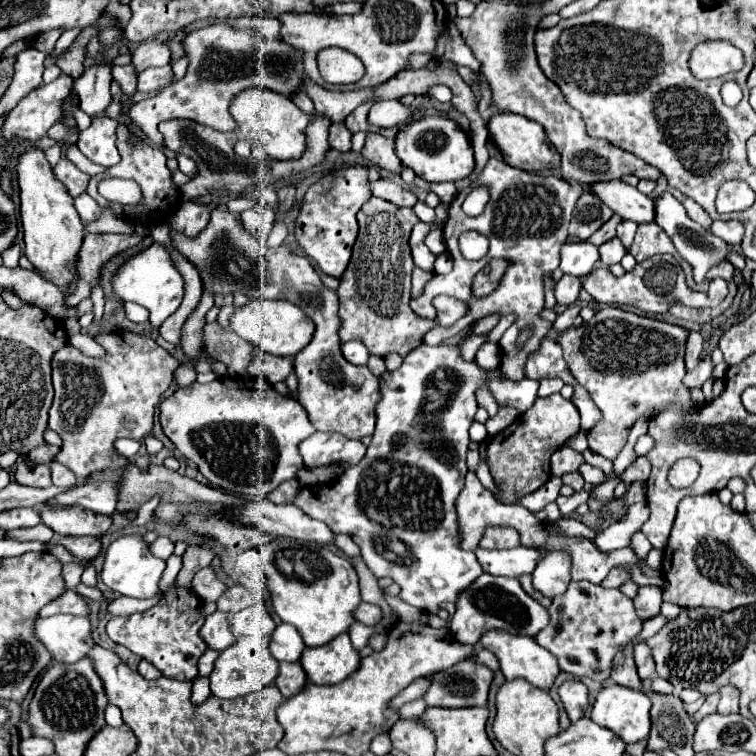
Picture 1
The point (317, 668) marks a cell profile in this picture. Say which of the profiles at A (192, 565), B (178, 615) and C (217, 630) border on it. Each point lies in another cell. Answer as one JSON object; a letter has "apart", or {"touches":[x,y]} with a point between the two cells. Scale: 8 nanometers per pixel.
{"A":"apart","B":"apart","C":"apart"}

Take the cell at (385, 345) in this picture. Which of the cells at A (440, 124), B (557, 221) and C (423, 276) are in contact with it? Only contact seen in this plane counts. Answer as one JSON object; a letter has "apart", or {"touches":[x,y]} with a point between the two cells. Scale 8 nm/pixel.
{"A":"apart","B":{"touches":[418,314]},"C":{"touches":[410,282]}}

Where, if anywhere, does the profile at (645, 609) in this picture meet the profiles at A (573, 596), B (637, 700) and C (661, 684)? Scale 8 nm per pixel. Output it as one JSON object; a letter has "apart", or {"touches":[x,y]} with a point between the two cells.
{"A":{"touches":[636,612]},"B":"apart","C":"apart"}

